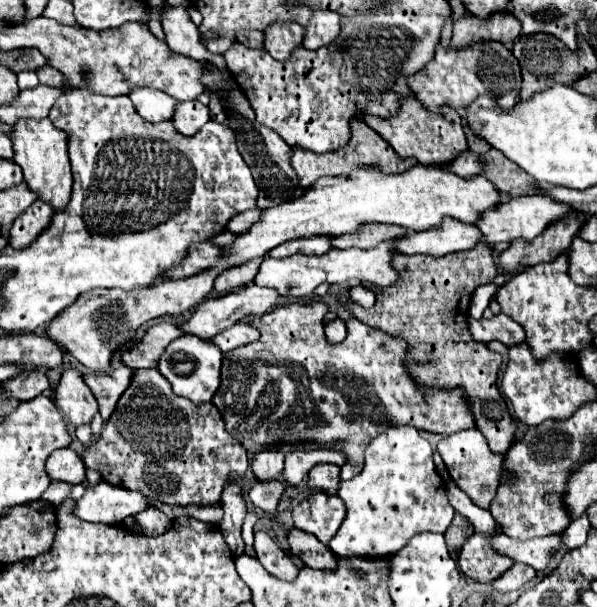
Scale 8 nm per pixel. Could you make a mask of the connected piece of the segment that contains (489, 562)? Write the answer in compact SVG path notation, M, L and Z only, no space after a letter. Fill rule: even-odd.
M473 534L459 554L459 568L477 582L491 582L509 568L509 558L493 550L489 538Z

